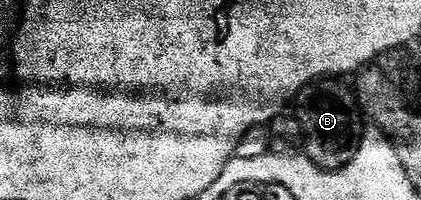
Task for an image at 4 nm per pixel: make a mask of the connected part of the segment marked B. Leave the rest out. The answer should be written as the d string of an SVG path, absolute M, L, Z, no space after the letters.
M324 80L310 83L296 95L298 102L298 122L300 134L306 137L305 157L323 172L340 170L354 159L358 144L362 140L363 131L358 130L360 107L356 100L348 100L348 96L334 96L326 92Z

